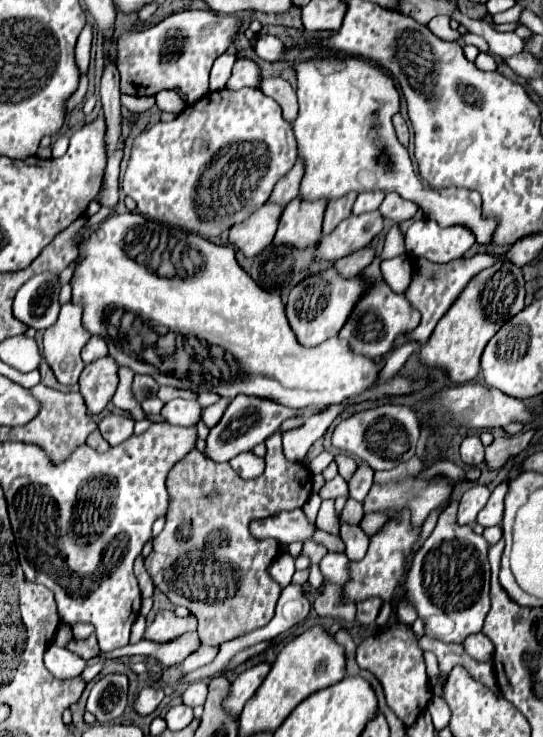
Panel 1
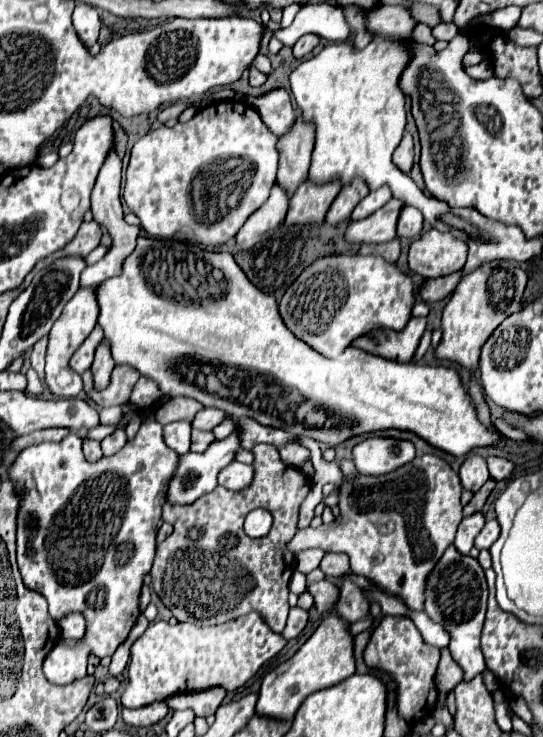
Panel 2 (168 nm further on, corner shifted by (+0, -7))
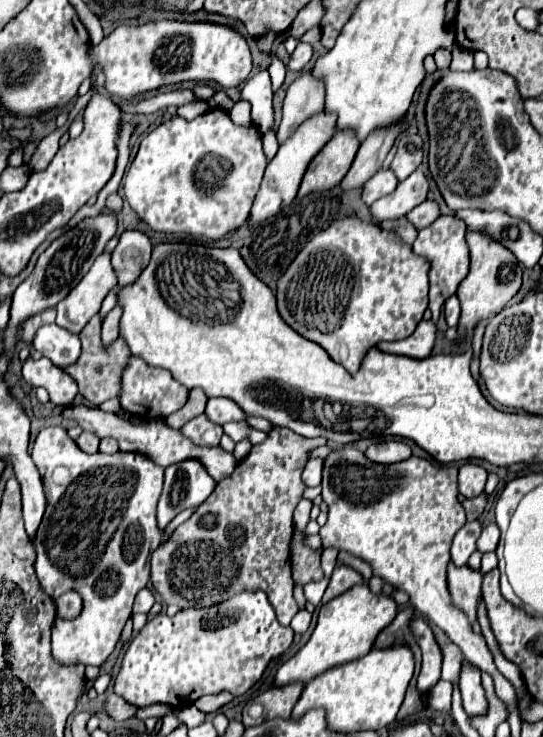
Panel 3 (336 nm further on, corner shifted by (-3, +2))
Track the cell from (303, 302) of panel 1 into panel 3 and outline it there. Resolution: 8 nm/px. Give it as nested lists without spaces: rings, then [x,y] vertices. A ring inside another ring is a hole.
[[[341,219],[315,235],[295,257],[277,283],[277,307],[289,327],[309,341],[319,343],[331,359],[355,373],[367,349],[379,341],[399,341],[409,337],[429,305],[429,263],[401,243],[393,233],[381,231],[377,223]]]

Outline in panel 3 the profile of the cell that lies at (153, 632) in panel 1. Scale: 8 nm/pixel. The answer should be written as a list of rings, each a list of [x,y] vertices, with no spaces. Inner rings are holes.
[[[245,591],[209,609],[183,609],[175,617],[159,613],[157,617],[149,619],[147,625],[129,643],[119,675],[115,679],[115,693],[135,707],[145,707],[159,701],[171,705],[173,709],[189,705],[201,695],[219,691],[229,691],[239,697],[259,681],[271,659],[289,649],[291,641],[293,629],[279,625],[275,611],[263,591]]]

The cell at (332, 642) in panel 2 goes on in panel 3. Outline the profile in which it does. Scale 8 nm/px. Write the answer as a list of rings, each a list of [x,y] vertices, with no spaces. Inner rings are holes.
[[[367,583],[355,585],[351,591],[339,595],[337,599],[329,601],[319,611],[319,621],[309,637],[309,641],[289,659],[285,661],[273,679],[273,685],[283,687],[289,683],[307,683],[313,677],[329,671],[331,667],[339,667],[341,663],[351,663],[355,659],[361,659],[371,651],[371,645],[377,637],[377,633],[391,623],[395,617],[397,605],[387,595],[375,595],[369,591]]]

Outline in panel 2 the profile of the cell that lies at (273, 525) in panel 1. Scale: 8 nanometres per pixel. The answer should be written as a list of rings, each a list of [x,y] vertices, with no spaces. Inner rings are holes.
[[[432,454],[382,476],[342,476],[338,482],[340,516],[316,530],[298,530],[288,546],[294,554],[306,548],[344,552],[356,574],[372,580],[384,594],[400,598],[410,610],[424,610],[426,580],[452,544],[462,520],[460,492],[458,474]]]

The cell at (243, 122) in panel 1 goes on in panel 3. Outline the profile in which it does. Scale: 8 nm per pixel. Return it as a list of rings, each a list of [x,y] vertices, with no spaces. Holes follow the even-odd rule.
[[[209,109],[207,113],[187,121],[173,117],[153,129],[139,145],[139,151],[125,175],[125,197],[135,213],[153,229],[163,233],[185,233],[195,237],[221,239],[223,235],[241,227],[251,211],[259,183],[267,167],[263,151],[263,135],[259,127],[235,125],[231,115],[223,109]]]

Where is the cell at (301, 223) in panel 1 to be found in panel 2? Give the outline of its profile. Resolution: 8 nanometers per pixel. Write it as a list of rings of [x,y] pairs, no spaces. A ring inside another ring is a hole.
[[[306,178],[294,196],[290,198],[290,208],[286,216],[286,224],[320,224],[332,204],[332,200],[338,196],[342,184],[340,180],[330,180],[328,184],[316,184],[310,178]]]

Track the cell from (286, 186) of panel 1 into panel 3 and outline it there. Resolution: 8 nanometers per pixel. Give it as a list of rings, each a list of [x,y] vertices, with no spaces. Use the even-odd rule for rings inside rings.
[[[305,73],[291,83],[291,87],[287,89],[287,97],[283,101],[283,121],[277,127],[279,143],[289,139],[297,131],[297,127],[311,115],[323,111],[323,95],[323,83],[313,79],[311,73]]]

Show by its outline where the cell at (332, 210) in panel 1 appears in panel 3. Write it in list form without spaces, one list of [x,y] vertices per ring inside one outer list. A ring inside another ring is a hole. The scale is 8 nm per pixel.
[[[397,123],[393,127],[375,131],[367,137],[367,141],[357,151],[349,173],[341,181],[343,191],[363,187],[381,169],[381,163],[383,163],[387,151],[393,147],[393,141],[401,129],[403,129],[403,123]]]

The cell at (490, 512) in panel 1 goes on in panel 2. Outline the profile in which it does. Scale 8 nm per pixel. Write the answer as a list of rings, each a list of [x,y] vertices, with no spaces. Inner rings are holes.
[[[496,520],[486,522],[486,526],[482,528],[482,532],[476,536],[476,548],[478,550],[490,548],[498,540],[498,534],[500,534],[500,526],[496,524]]]

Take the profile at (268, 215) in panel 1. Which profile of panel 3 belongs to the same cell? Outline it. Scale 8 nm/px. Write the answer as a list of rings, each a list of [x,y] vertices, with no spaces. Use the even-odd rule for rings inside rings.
[[[327,113],[313,115],[311,119],[307,119],[295,131],[295,135],[291,135],[285,143],[279,145],[277,155],[271,159],[271,163],[265,169],[265,177],[263,177],[261,189],[257,193],[257,199],[255,199],[251,215],[249,215],[251,223],[263,223],[263,219],[275,215],[281,205],[287,205],[287,203],[291,203],[295,199],[299,183],[301,183],[301,177],[303,177],[309,161],[333,137],[333,127],[335,127],[335,115],[327,115]]]

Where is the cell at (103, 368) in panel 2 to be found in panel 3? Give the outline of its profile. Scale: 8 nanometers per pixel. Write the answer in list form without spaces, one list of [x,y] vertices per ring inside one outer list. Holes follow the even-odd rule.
[[[115,307],[103,321],[103,331],[101,331],[101,339],[103,345],[109,347],[117,337],[119,337],[119,317],[121,317],[121,309]]]

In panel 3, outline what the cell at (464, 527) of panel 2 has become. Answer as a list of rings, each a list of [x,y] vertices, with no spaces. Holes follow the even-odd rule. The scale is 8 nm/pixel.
[[[475,519],[475,521],[467,521],[455,535],[453,539],[453,545],[451,545],[451,559],[455,565],[465,565],[469,555],[477,549],[475,547],[475,541],[481,533],[481,523]]]

